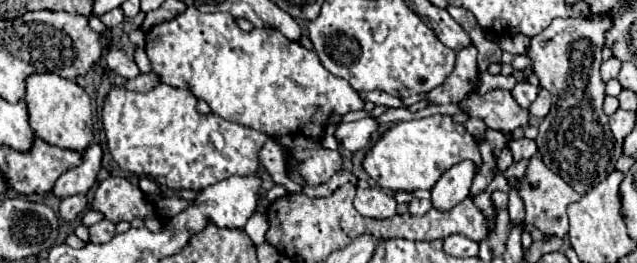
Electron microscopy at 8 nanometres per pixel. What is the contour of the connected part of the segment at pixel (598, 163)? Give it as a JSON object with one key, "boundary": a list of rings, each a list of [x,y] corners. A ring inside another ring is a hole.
{"boundary":[[[595,17],[595,19],[553,19],[547,29],[543,29],[539,35],[529,39],[529,47],[525,55],[531,59],[531,69],[537,75],[543,89],[547,89],[553,97],[551,111],[545,115],[545,119],[539,125],[537,135],[537,147],[541,161],[555,171],[567,185],[571,185],[579,193],[587,193],[591,187],[599,185],[615,165],[615,157],[621,157],[621,145],[615,141],[609,119],[603,113],[603,99],[605,99],[605,83],[599,75],[601,65],[601,51],[603,51],[603,35],[611,27],[609,17]]]}

